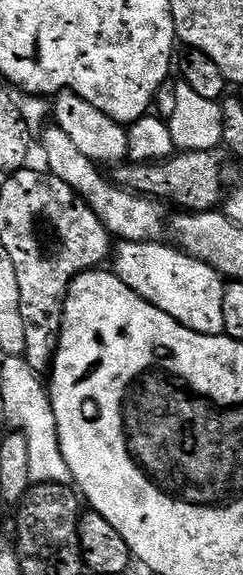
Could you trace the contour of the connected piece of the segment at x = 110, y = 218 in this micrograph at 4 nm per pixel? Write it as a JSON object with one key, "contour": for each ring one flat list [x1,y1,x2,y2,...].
{"contour":[[49,125,43,131,42,137,44,137,44,158,48,161,47,173,70,184,76,195,88,203,94,216,102,220,102,224,113,239,120,242,158,242,165,237,164,202,148,198,144,194,132,194,129,190,123,190,121,186,116,185,109,175,107,178,106,175,100,174,101,167,86,156,82,156,82,152,78,152,78,147,69,140,66,132,62,132,60,126]]}

